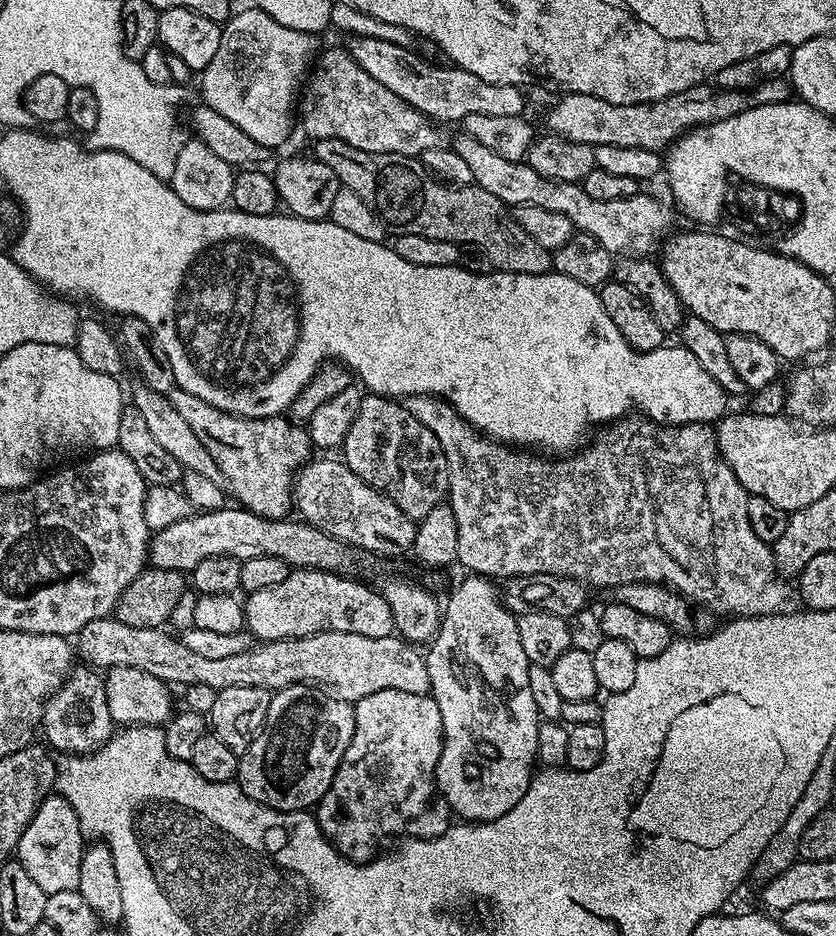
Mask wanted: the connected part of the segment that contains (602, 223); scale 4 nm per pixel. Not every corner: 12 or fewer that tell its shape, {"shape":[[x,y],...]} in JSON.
{"shape":[[457,134],[480,188],[509,206],[558,210],[621,257],[655,253],[672,216],[637,194],[592,200]]}

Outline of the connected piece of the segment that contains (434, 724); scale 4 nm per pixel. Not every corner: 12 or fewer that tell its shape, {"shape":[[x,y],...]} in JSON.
{"shape":[[430,694],[355,701],[314,809],[348,860],[441,836],[442,714]]}

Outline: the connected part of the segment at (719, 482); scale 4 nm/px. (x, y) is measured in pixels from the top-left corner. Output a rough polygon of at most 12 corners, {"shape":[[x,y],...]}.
{"shape":[[439,396],[457,561],[788,600],[706,424],[629,414],[561,464]]}

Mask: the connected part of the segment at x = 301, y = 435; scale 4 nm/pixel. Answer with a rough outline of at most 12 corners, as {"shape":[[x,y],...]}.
{"shape":[[178,387],[167,397],[239,507],[293,511],[314,452],[284,414],[235,416]]}

